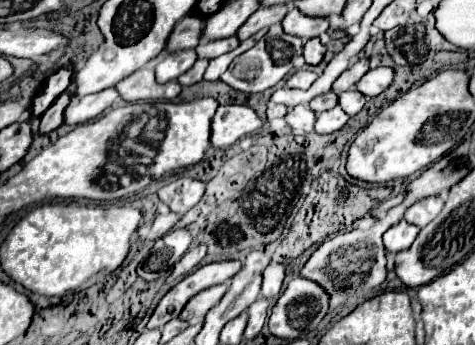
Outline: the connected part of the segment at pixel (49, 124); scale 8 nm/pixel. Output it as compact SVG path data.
M68 89L68 91L64 91L64 93L48 107L48 111L40 117L38 133L50 133L50 131L58 129L58 127L64 123L64 111L66 111L66 107L70 105L72 95L74 95L74 91Z

